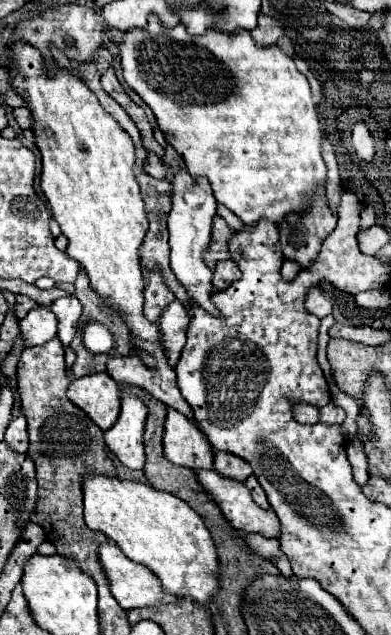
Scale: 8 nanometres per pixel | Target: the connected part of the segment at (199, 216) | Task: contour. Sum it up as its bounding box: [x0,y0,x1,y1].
[167,169,223,317]

